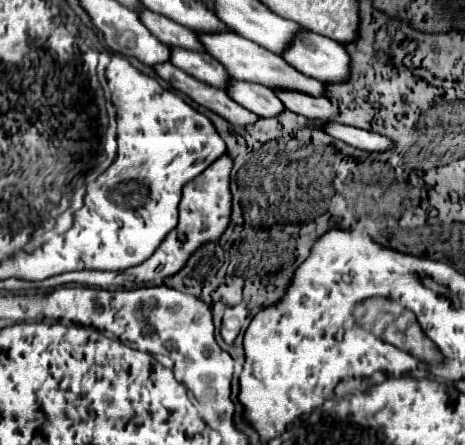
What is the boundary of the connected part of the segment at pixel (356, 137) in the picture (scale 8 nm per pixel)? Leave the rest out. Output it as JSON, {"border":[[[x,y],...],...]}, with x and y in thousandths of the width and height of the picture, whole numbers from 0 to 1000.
{"border":[[[695,276],[690,290],[755,326],[755,330],[768,330],[768,335],[785,335],[785,339],[828,339],[841,330],[837,312],[828,312],[824,303],[811,303],[811,299],[798,299],[798,294],[785,294],[785,290],[768,290],[768,285],[746,285],[746,281],[729,281],[729,276]]]}

